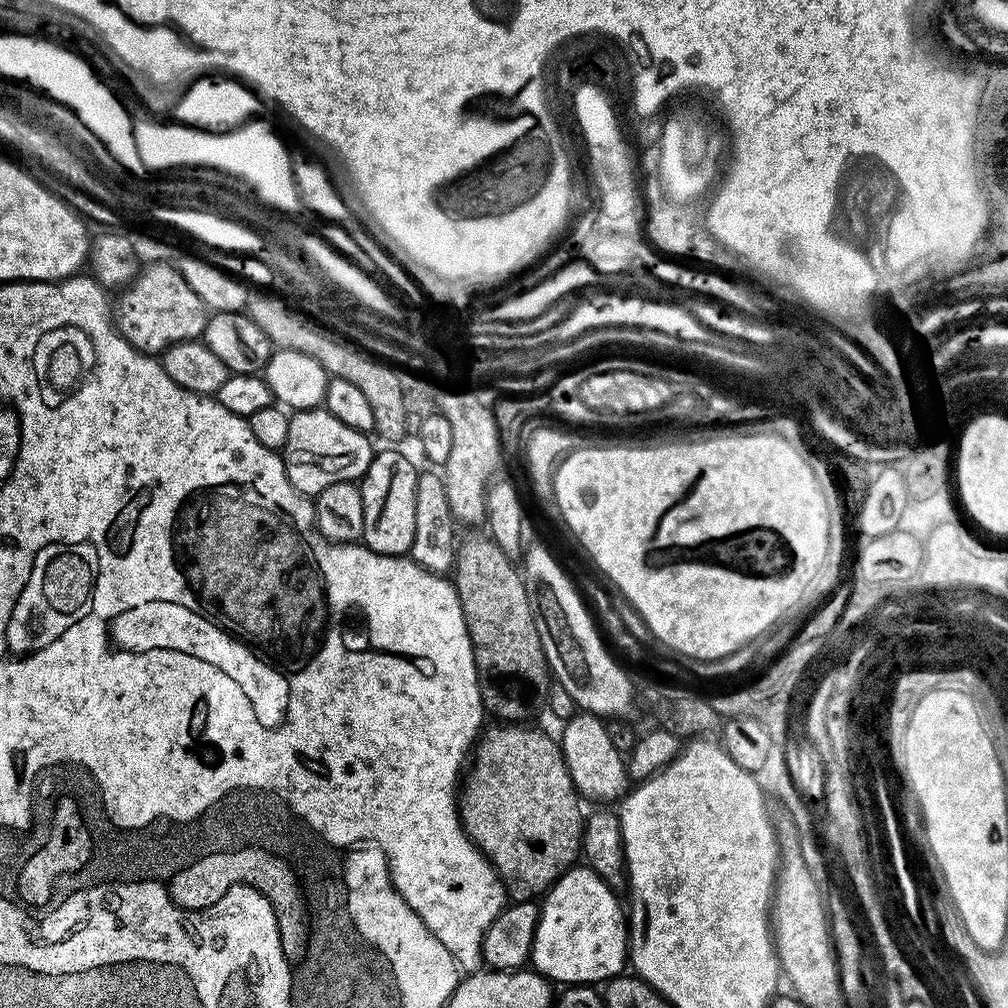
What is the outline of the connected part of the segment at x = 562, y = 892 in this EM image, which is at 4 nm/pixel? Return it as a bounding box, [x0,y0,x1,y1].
[531,866,628,986]

